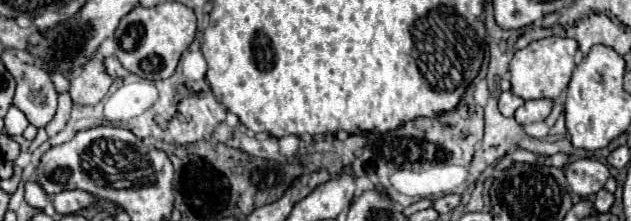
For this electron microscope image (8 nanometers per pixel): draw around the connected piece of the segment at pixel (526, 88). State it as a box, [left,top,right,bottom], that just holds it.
[510,37,578,101]

